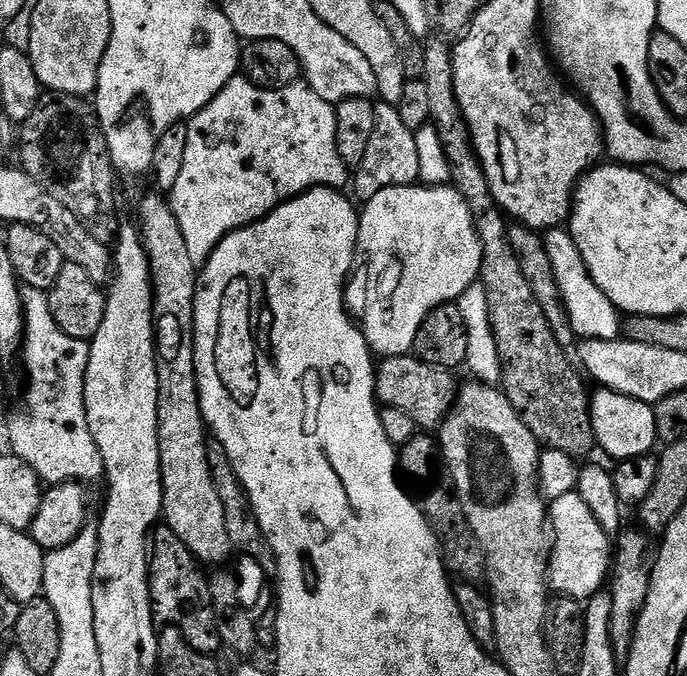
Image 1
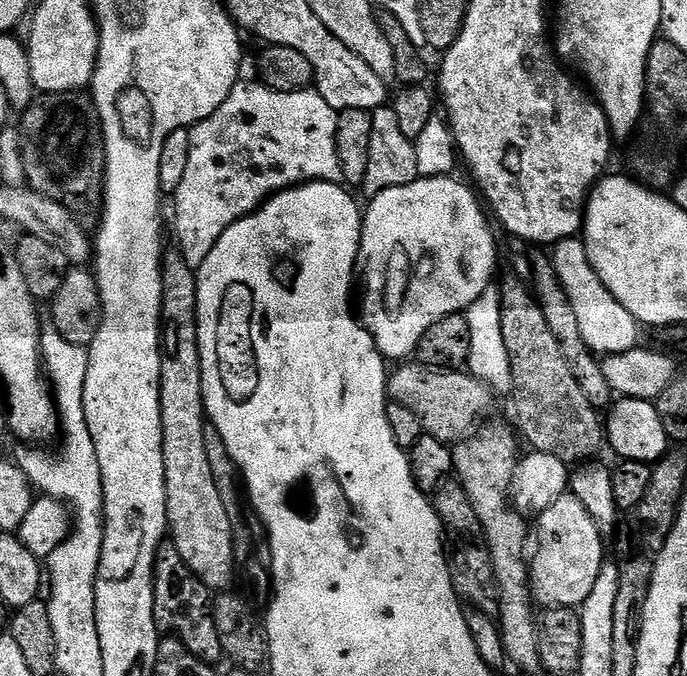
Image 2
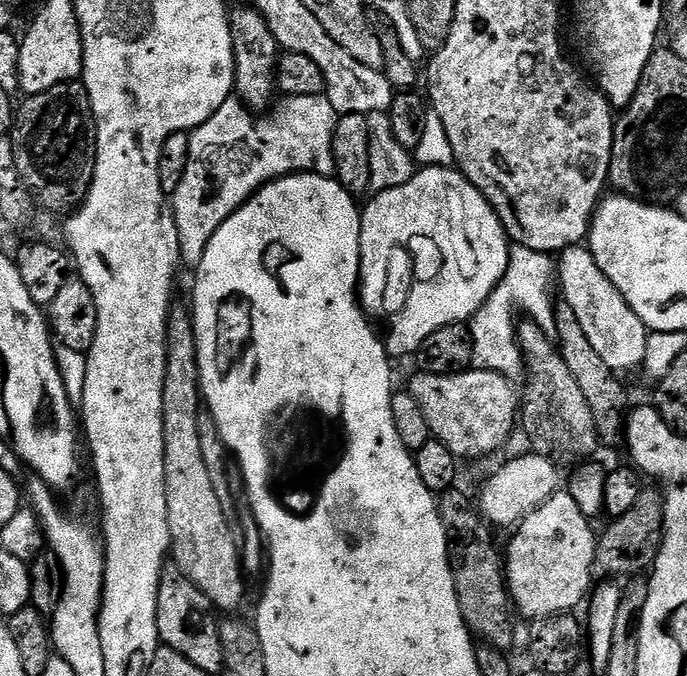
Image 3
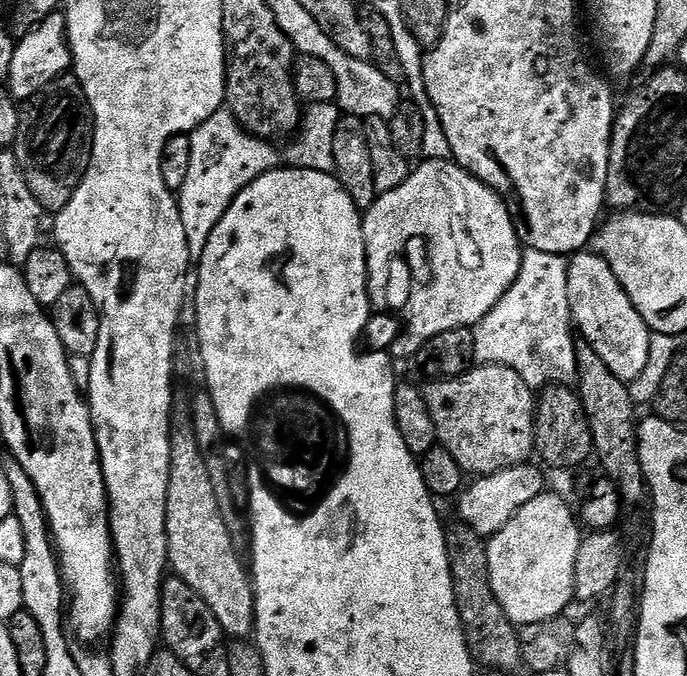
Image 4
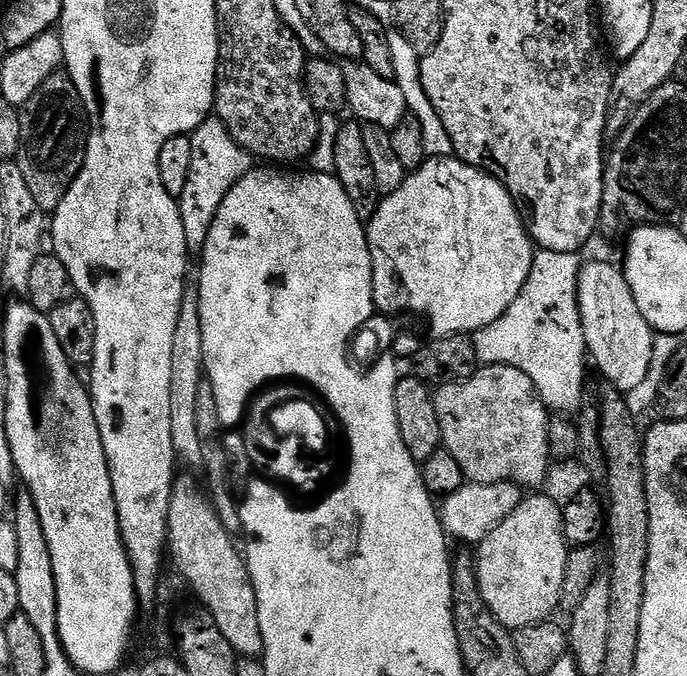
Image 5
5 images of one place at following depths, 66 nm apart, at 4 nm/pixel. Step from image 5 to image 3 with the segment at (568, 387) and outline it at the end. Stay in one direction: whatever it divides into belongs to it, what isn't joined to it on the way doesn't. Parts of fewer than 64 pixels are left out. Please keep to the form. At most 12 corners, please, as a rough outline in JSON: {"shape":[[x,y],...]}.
{"shape":[[513,247],[508,273],[470,321],[472,363],[524,375],[518,315],[532,300],[556,330],[554,260]]}

